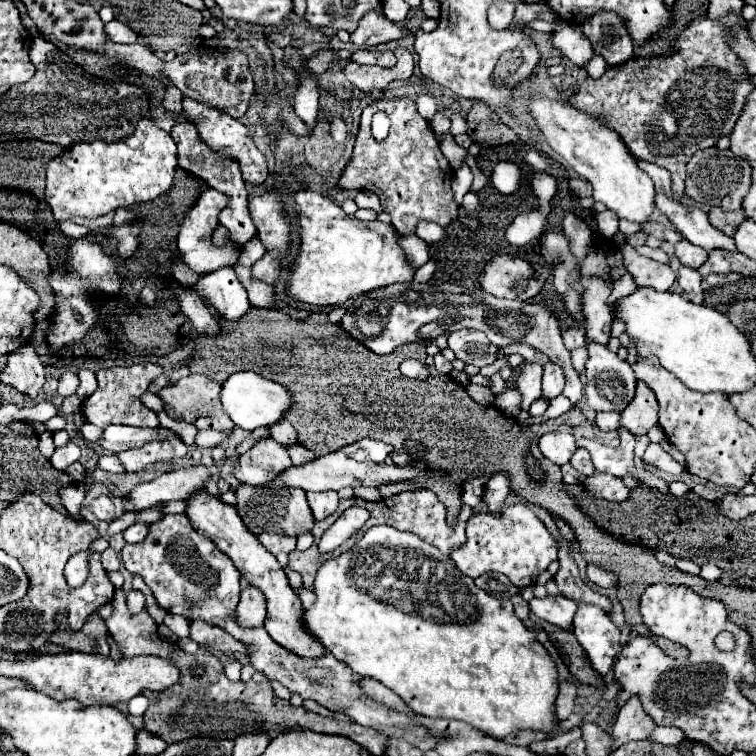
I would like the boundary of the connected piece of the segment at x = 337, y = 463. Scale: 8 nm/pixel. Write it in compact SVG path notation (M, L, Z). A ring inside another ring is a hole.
M364 438L362 442L348 444L336 452L330 452L326 456L318 456L312 462L300 464L300 466L290 466L286 470L280 470L276 474L276 480L282 480L286 486L302 488L302 490L314 490L314 492L324 492L324 490L340 490L344 486L378 486L386 482L398 482L398 480L410 480L416 478L422 470L422 464L412 464L412 466L396 466L392 462L392 446L380 442L380 440L370 440Z

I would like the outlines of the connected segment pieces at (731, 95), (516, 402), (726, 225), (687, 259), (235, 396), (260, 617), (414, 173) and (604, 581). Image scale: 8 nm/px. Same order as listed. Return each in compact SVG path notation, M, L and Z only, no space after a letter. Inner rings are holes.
M708 16L696 18L678 36L672 56L632 58L620 66L608 66L602 78L586 78L578 92L570 96L572 106L616 130L636 158L670 170L676 198L684 196L688 160L696 150L716 146L722 136L732 132L744 100L752 90L748 72L730 50L722 30L734 20L730 16L720 24Z
M504 390L500 396L496 396L494 406L498 410L506 410L510 406L518 406L520 408L522 406L522 396L518 394L518 390Z
M714 206L710 212L708 212L708 218L712 222L712 226L716 226L718 230L722 230L726 236L732 236L736 226L744 220L744 210L738 210L738 212L726 212L722 210L720 206Z
M684 238L676 244L674 252L676 252L680 264L688 266L688 268L700 268L708 258L708 252L704 248L700 248L700 246L684 240Z
M236 372L226 380L226 384L222 384L220 402L236 426L240 426L244 430L254 430L254 428L270 426L270 424L282 420L282 412L290 406L290 396L288 396L286 388L280 386L278 382L266 380L254 372Z
M250 586L240 594L240 602L236 608L236 622L242 628L258 628L264 626L264 620L266 620L264 594Z
M378 100L362 112L360 134L356 136L354 154L340 178L340 186L344 190L356 188L374 192L380 198L382 210L390 214L394 228L402 236L414 234L418 222L422 220L436 222L442 228L446 228L452 220L462 220L468 222L470 230L474 230L478 228L478 222L472 216L464 216L452 198L446 166L450 164L444 158L430 124L418 114L414 100ZM378 110L384 110L392 122L390 134L384 140L376 140L370 130L372 114Z
M594 564L588 566L586 576L588 576L590 582L594 582L600 588L612 588L618 582L618 578L612 572L606 572L606 570L602 570L600 566L594 566Z

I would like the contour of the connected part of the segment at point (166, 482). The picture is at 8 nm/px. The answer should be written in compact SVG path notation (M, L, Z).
M186 466L186 468L178 468L172 472L166 472L162 476L158 476L152 482L146 484L138 484L128 496L132 498L130 504L124 504L124 510L144 510L148 506L160 504L160 502L170 502L170 500L188 500L188 494L198 494L200 490L206 490L206 484L212 480L212 472L206 466Z

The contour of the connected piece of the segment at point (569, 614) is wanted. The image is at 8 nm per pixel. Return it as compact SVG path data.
M546 596L544 600L534 598L528 602L528 606L540 620L560 626L562 630L572 630L572 620L578 610L576 602L570 602L568 598L562 596Z

